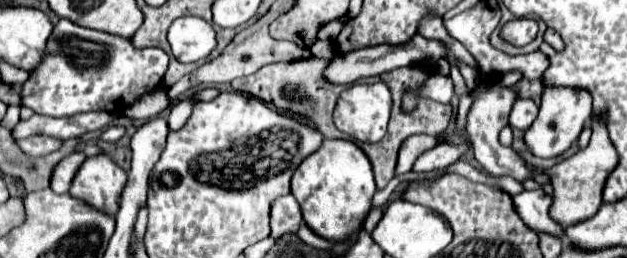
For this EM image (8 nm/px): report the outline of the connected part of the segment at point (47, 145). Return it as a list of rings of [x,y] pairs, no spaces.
[[[32,136],[32,138],[24,138],[24,140],[16,140],[18,148],[26,154],[26,156],[46,156],[54,150],[58,150],[64,142],[58,138],[50,138],[50,136]]]

